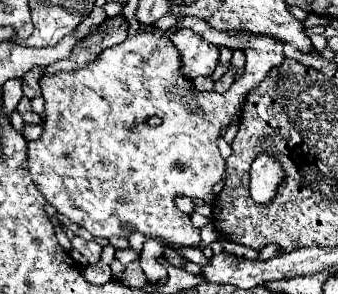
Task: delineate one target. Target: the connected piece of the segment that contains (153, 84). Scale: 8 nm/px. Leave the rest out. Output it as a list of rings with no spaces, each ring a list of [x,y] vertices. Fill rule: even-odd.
[[[139,32],[133,38],[103,50],[99,58],[83,70],[43,76],[39,82],[45,98],[43,134],[41,138],[27,142],[27,164],[33,184],[59,214],[97,238],[141,232],[173,244],[175,248],[199,246],[199,230],[193,228],[187,214],[181,214],[175,208],[173,198],[183,194],[213,202],[211,188],[225,176],[225,160],[217,148],[219,130],[239,120],[241,106],[251,86],[259,84],[267,76],[267,70],[279,66],[285,58],[283,42],[263,34],[253,34],[249,38],[245,54],[245,74],[223,94],[193,90],[191,80],[179,74],[179,54],[175,54],[173,42],[167,42],[153,32]],[[153,116],[161,118],[157,128],[147,124]]]

